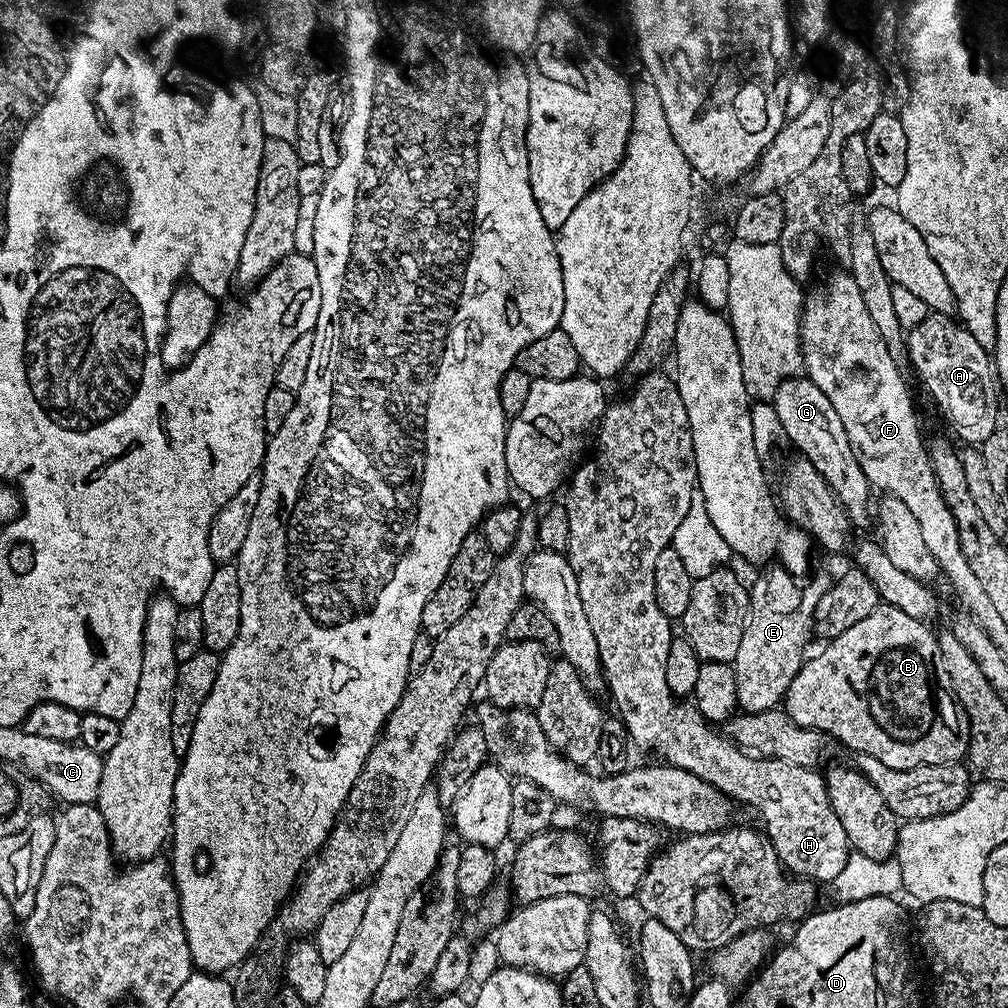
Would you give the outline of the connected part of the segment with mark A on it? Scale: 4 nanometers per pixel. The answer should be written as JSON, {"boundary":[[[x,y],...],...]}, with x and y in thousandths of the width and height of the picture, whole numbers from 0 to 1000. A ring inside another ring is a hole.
{"boundary":[[[925,310],[900,330],[903,365],[909,368],[933,409],[948,424],[948,433],[960,442],[975,442],[990,427],[988,416],[992,401],[988,398],[990,377],[981,346],[970,343],[966,331],[949,316],[936,310]]]}

